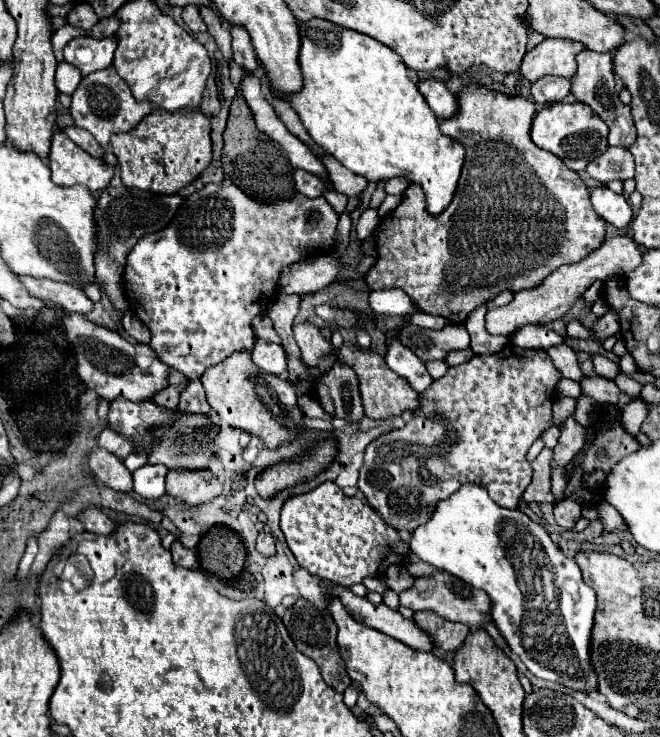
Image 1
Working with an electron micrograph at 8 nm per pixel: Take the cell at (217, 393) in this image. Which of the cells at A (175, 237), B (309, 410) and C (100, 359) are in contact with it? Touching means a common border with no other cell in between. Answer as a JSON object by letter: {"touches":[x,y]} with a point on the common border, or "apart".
{"A":{"touches":[224,359]},"B":{"touches":[298,407]},"C":"apart"}

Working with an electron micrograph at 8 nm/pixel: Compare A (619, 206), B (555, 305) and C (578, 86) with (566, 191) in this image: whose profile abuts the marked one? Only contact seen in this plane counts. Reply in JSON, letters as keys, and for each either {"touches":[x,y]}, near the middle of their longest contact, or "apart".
{"A":{"touches":[593,208]},"B":{"touches":[559,267]},"C":"apart"}

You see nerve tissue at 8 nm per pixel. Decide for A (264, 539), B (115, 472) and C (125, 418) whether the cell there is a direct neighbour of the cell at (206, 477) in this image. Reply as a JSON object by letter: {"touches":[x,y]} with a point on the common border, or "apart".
{"A":"apart","B":"apart","C":{"touches":[188,470]}}

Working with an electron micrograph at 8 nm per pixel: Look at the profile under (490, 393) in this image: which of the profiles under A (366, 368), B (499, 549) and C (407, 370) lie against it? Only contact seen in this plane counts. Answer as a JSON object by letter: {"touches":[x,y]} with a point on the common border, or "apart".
{"A":{"touches":[420,404]},"B":{"touches":[457,490]},"C":{"touches":[427,388]}}

